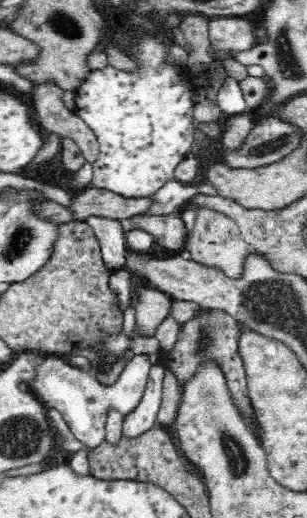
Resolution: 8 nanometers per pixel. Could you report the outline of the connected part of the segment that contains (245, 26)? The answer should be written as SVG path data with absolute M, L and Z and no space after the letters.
M240 16L211 17L207 29L211 46L219 50L233 50L235 54L252 50L259 45L250 21Z

